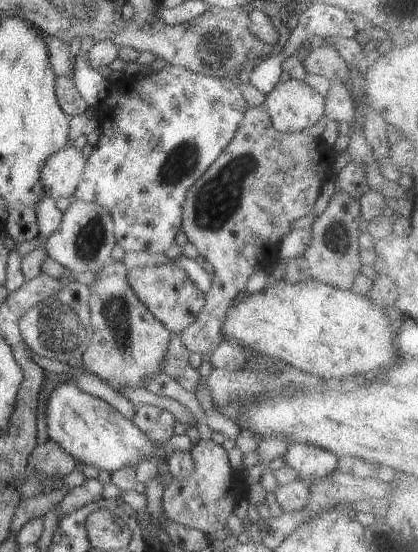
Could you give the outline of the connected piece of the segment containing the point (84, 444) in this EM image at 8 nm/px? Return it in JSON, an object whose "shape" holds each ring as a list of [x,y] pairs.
{"shape":[[[75,382],[56,383],[46,393],[46,433],[64,453],[72,455],[79,466],[90,465],[109,473],[125,466],[136,470],[142,460],[151,457],[156,457],[162,464],[175,453],[189,452],[193,446],[192,439],[186,434],[174,435],[162,445],[152,443],[133,420],[124,417],[102,398],[80,391]]]}

